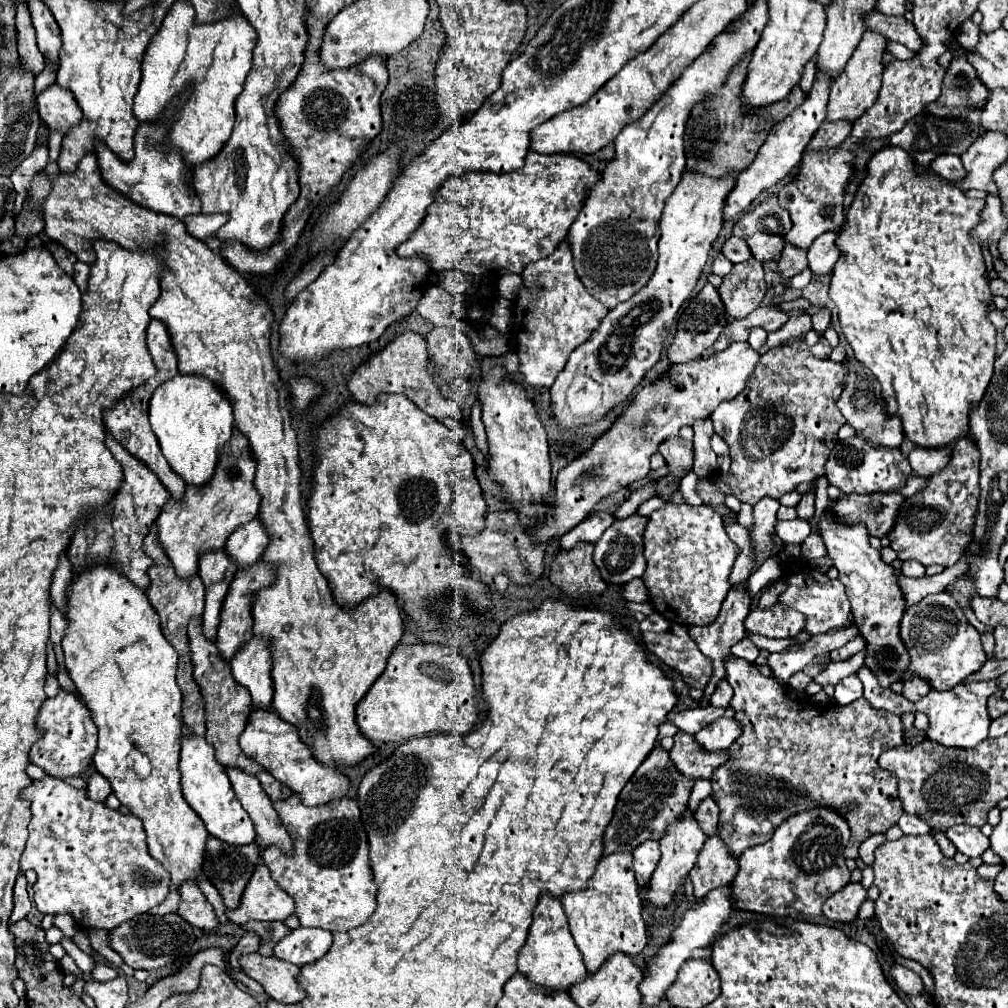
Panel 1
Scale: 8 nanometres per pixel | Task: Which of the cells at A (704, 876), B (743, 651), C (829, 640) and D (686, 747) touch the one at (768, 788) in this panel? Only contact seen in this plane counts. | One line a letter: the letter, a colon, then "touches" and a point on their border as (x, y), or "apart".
A: touches (726, 844)
B: touches (741, 657)
C: touches (778, 682)
D: touches (722, 764)

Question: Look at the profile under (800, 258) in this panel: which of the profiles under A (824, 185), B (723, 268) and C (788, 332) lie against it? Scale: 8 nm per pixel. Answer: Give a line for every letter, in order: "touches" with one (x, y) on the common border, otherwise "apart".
A: touches (796, 247)
B: apart
C: apart

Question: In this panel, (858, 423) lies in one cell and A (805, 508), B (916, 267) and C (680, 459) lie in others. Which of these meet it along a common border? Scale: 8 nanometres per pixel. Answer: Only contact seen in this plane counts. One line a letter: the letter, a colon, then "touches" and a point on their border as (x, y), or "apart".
A: apart
B: touches (882, 394)
C: apart

